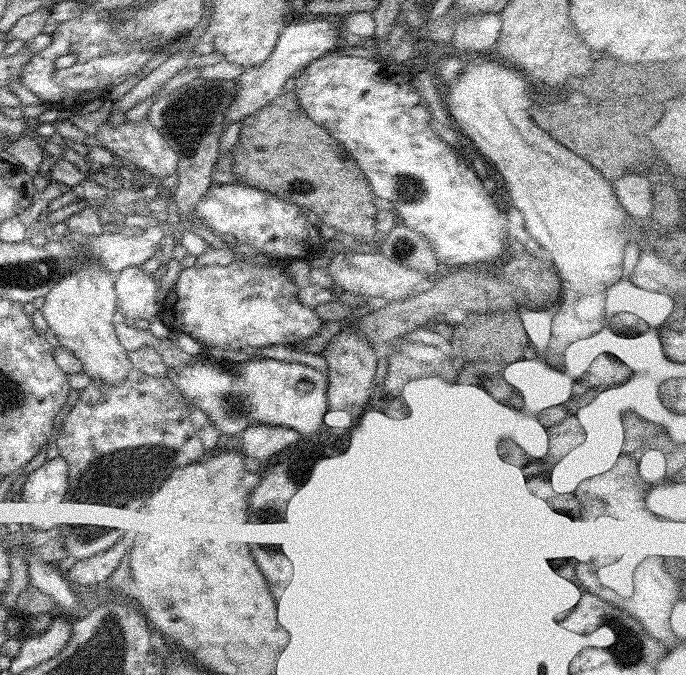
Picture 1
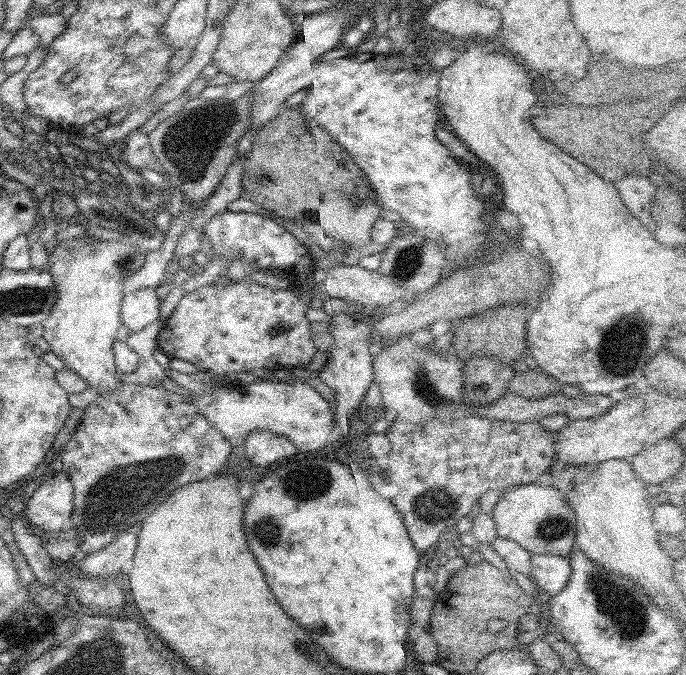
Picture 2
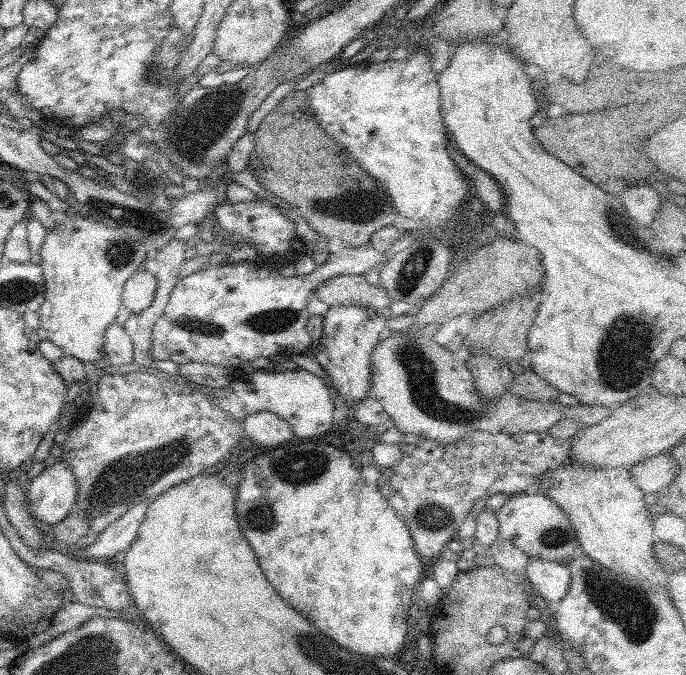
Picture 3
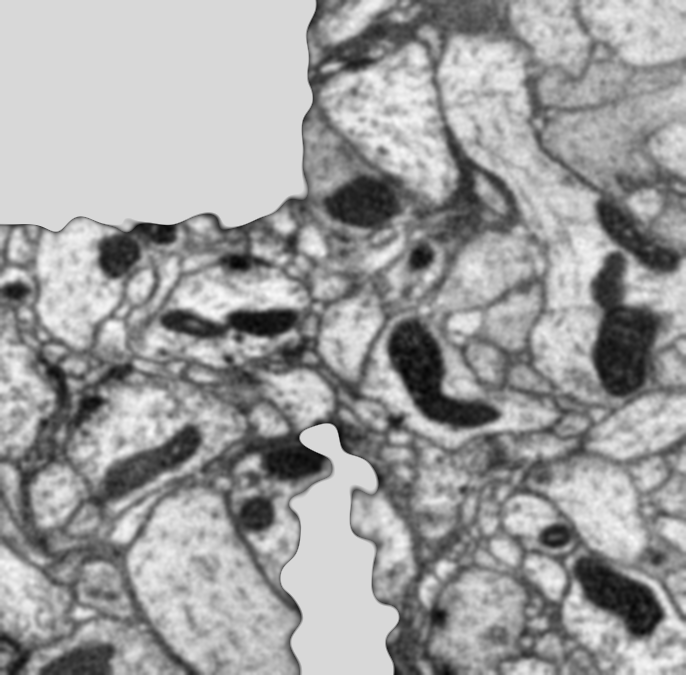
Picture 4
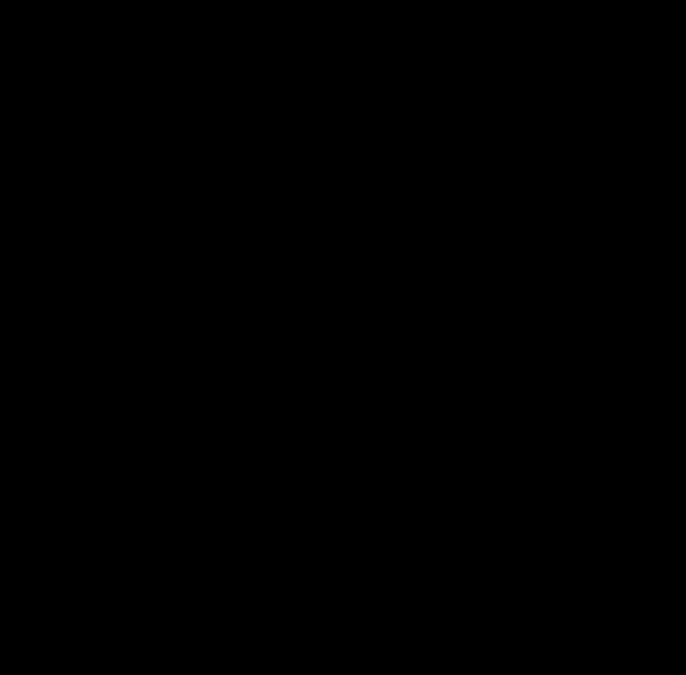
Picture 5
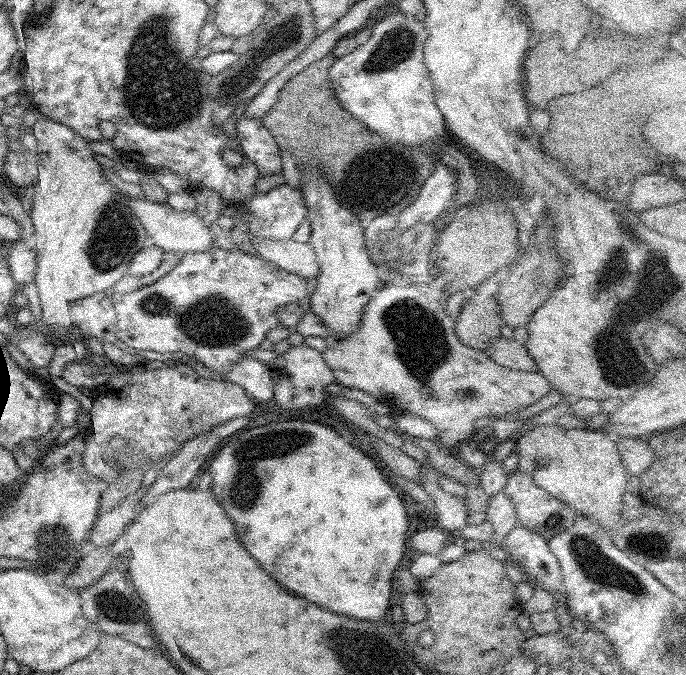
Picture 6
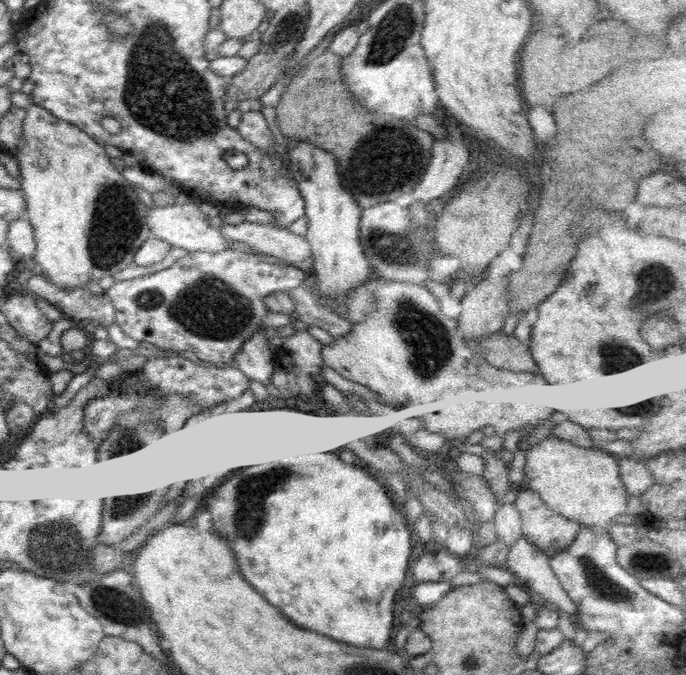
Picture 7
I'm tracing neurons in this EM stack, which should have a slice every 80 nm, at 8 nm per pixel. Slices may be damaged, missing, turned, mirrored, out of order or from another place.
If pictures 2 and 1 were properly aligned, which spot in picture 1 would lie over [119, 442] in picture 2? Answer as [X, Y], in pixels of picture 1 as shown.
[117, 425]

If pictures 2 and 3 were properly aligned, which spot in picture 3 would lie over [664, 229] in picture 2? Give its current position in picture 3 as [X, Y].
[666, 239]

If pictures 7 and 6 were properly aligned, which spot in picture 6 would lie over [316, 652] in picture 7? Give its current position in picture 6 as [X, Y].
[309, 617]

